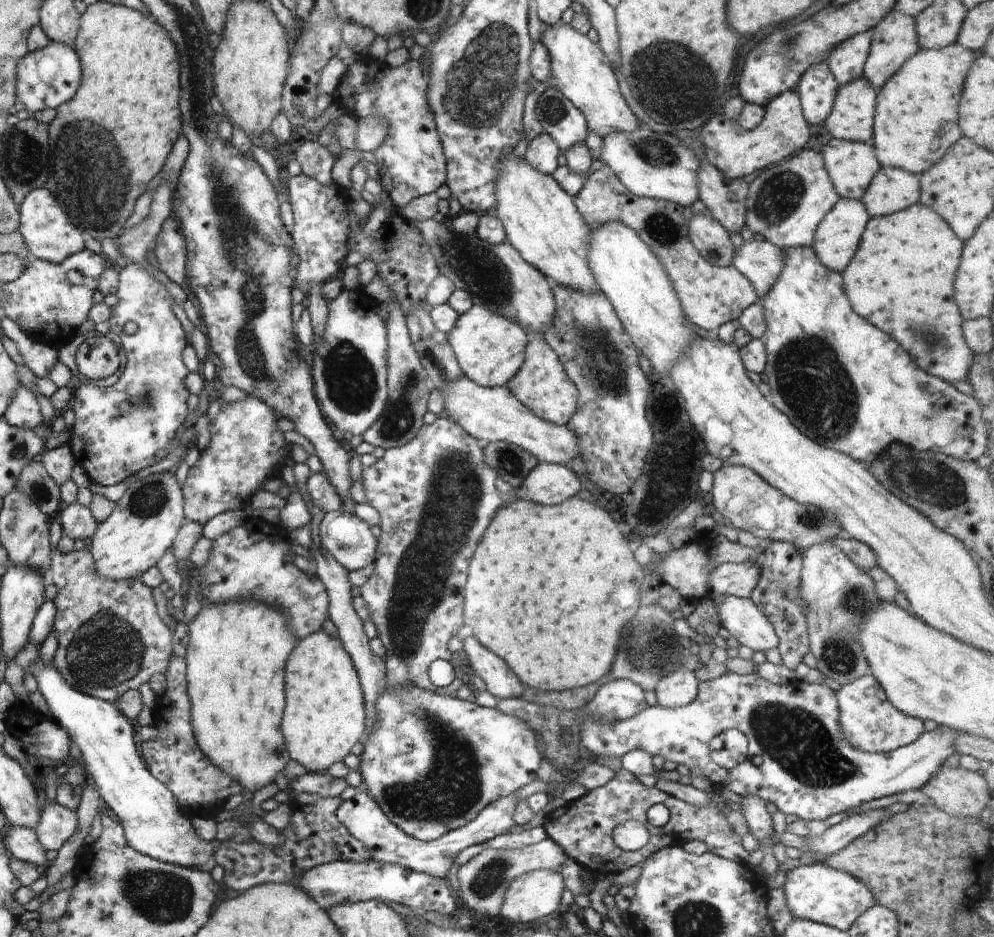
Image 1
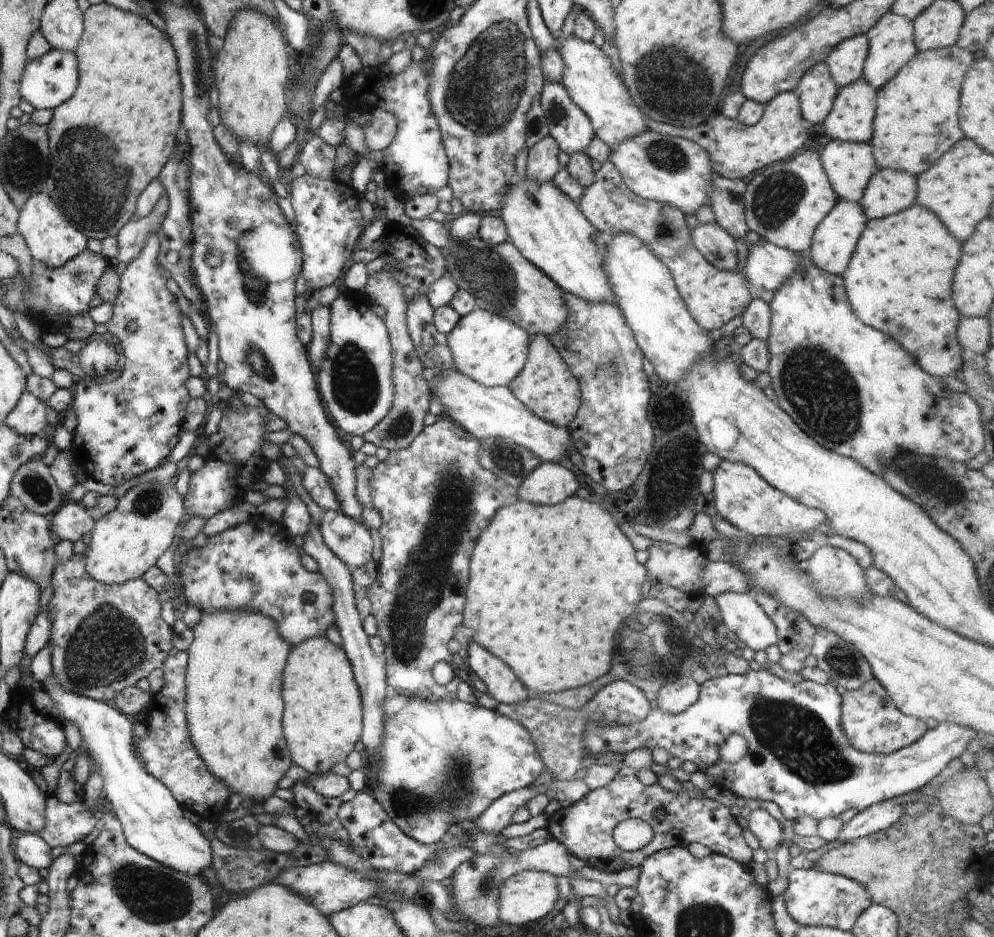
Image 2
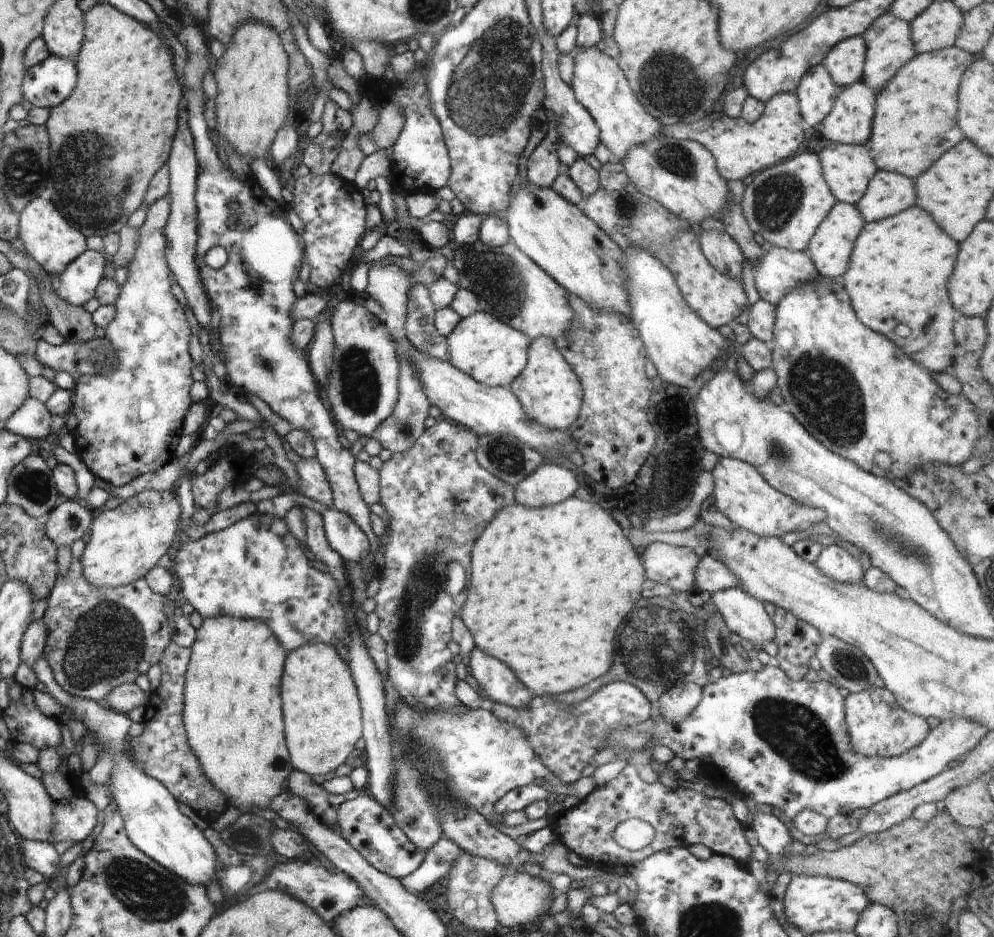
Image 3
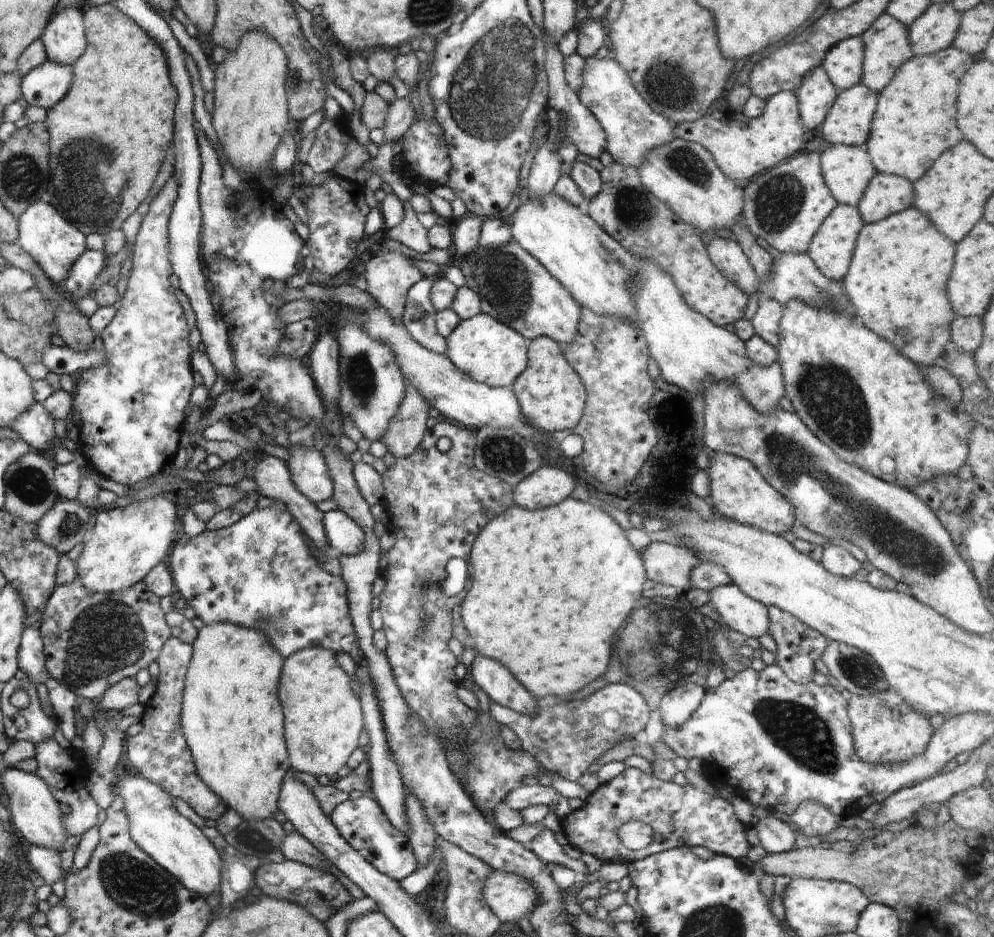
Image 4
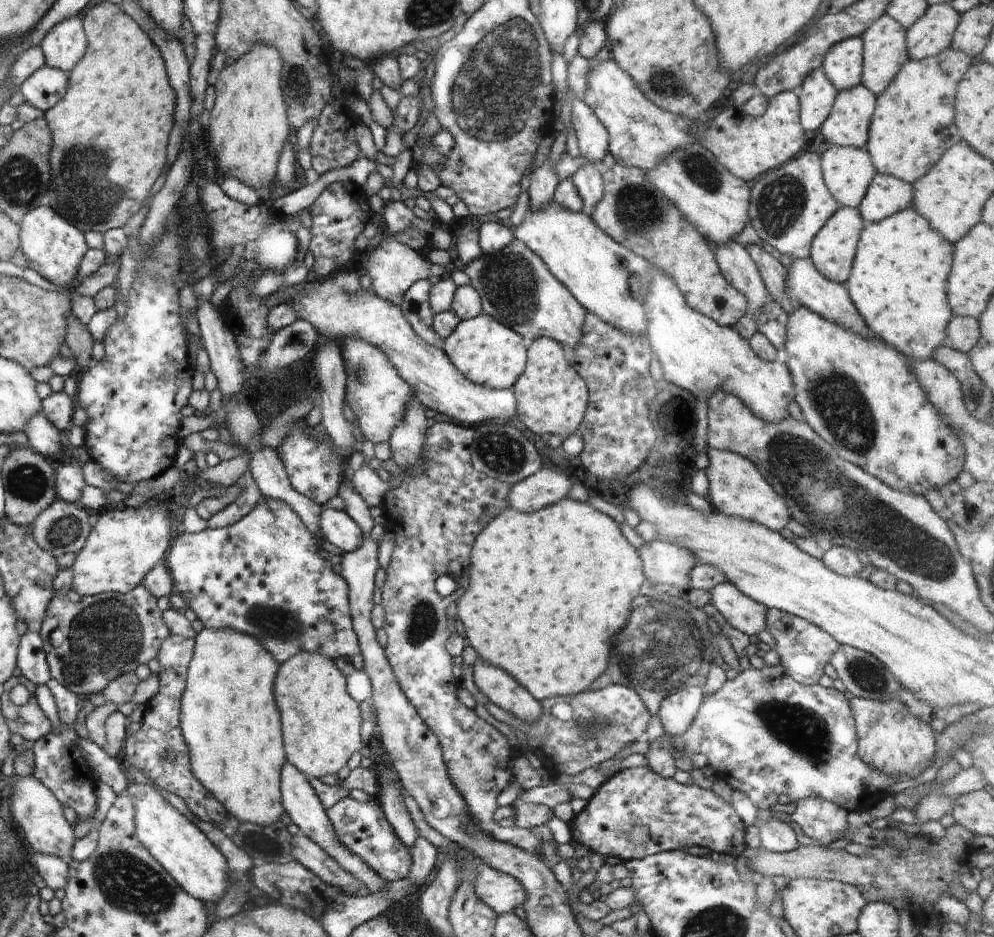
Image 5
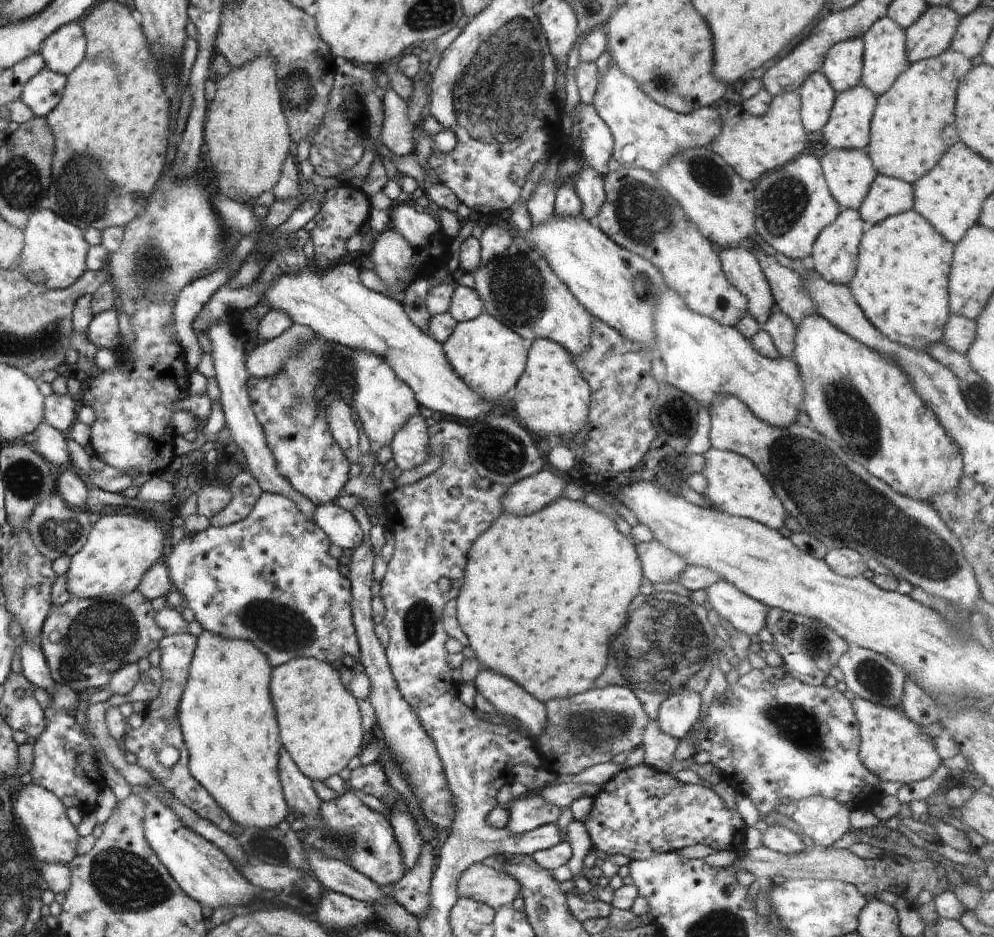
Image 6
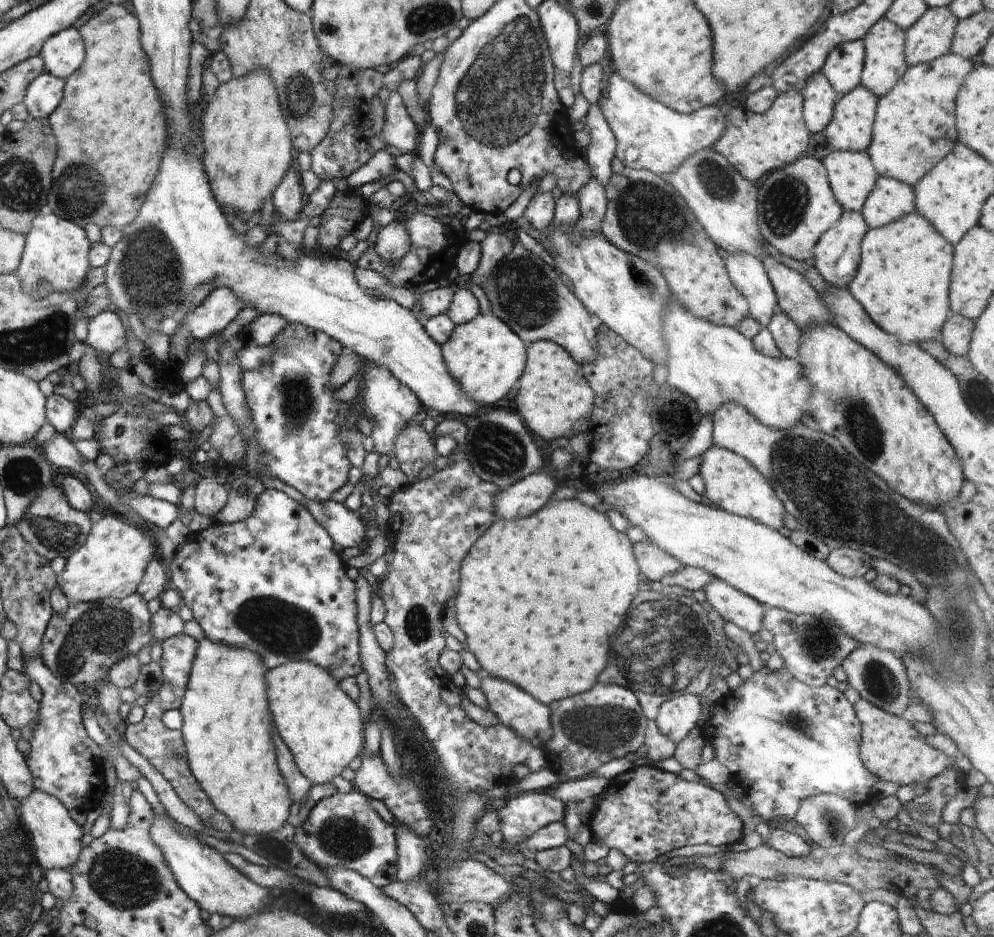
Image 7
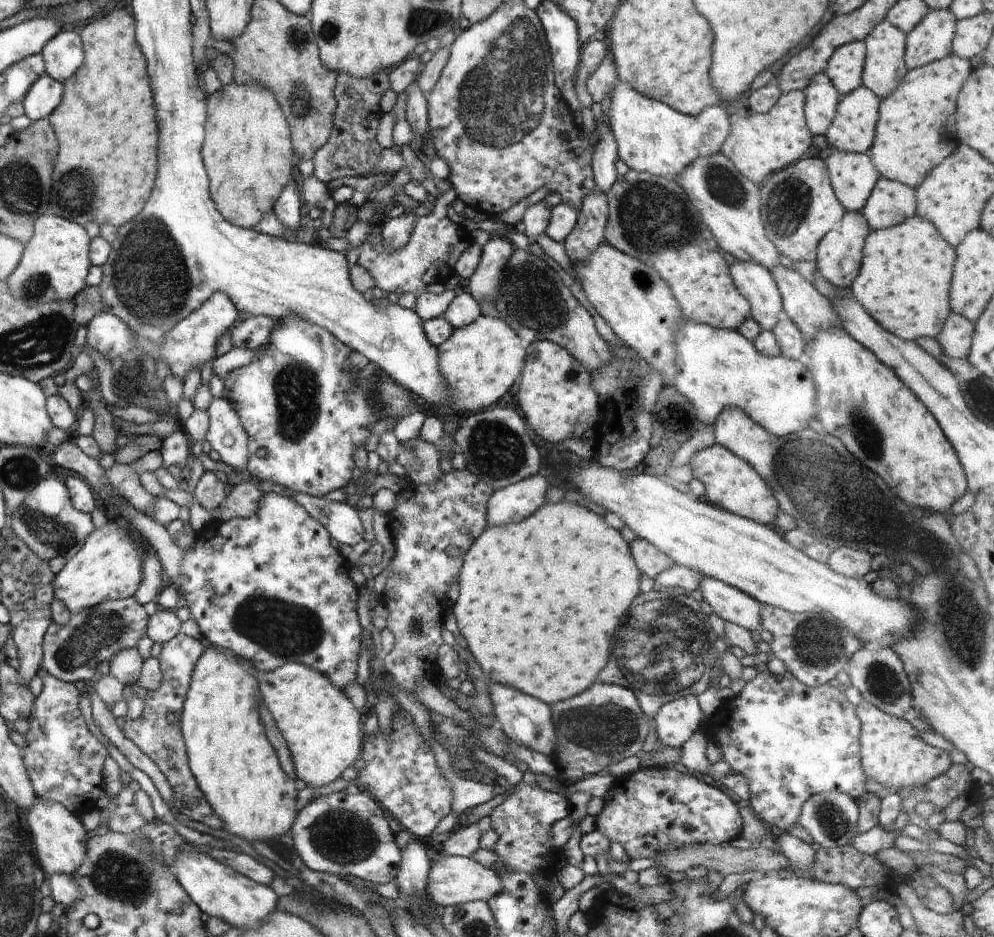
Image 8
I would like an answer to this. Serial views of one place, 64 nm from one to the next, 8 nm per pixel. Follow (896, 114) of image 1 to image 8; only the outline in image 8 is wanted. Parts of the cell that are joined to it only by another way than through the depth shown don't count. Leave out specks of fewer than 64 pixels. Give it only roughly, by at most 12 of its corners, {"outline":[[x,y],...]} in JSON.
{"outline":[[950,54],[881,99],[869,155],[913,189],[957,147]]}

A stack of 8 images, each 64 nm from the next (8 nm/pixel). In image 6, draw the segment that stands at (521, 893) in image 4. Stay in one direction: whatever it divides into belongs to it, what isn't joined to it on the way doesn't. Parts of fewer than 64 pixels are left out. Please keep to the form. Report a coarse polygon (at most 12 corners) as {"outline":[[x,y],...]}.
{"outline":[[488,861],[471,864],[457,882],[458,897],[492,913],[512,905],[516,880]]}

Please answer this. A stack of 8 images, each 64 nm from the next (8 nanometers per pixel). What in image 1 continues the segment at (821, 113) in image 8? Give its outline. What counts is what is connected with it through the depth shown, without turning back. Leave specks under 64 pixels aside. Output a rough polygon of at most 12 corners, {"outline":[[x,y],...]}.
{"outline":[[826,59],[796,91],[809,125],[831,113],[839,85]]}

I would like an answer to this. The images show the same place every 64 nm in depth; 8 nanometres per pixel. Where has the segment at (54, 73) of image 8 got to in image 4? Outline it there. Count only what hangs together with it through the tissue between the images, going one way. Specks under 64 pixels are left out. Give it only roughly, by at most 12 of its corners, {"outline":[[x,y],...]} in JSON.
{"outline":[[80,11],[53,14],[41,38],[47,60],[71,66],[87,42]]}

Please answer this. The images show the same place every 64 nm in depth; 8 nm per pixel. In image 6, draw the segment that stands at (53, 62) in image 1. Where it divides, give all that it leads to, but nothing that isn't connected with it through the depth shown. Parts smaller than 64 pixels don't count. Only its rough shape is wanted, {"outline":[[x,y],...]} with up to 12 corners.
{"outline":[[44,68],[20,100],[46,117],[62,100],[67,76]]}

